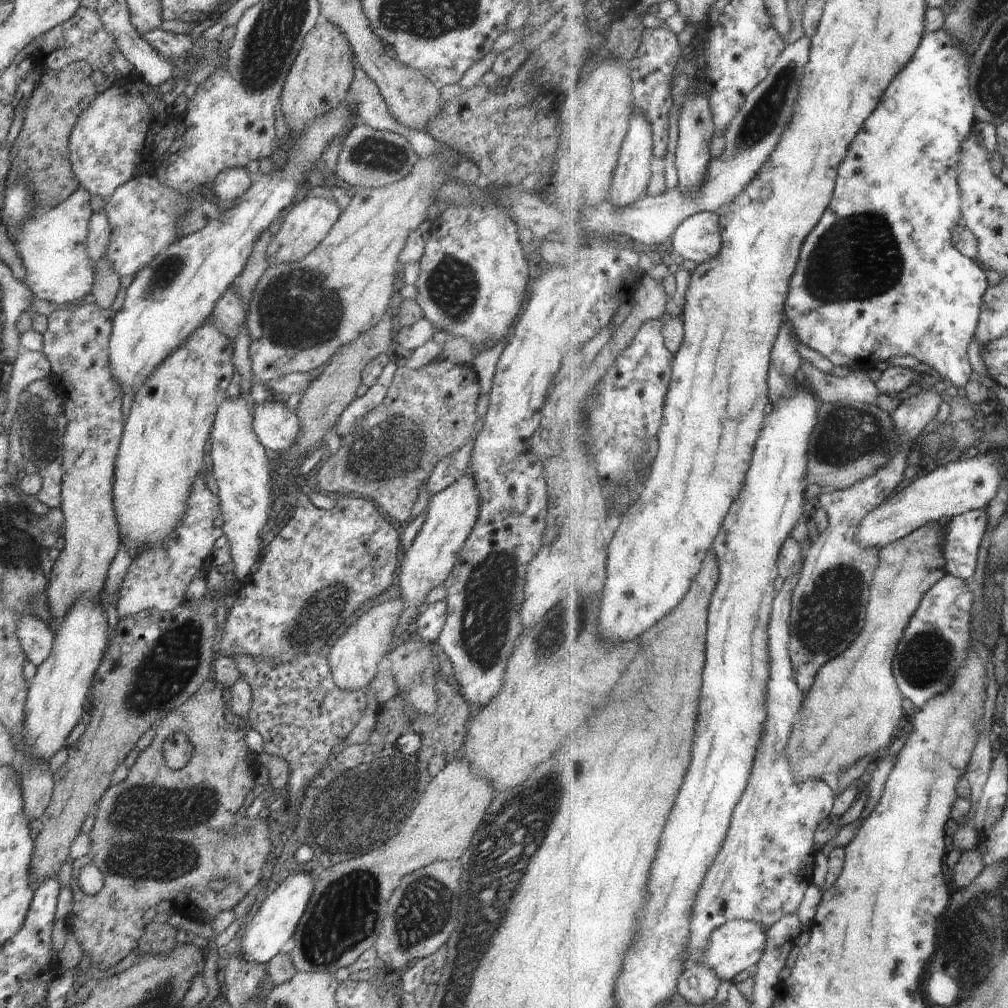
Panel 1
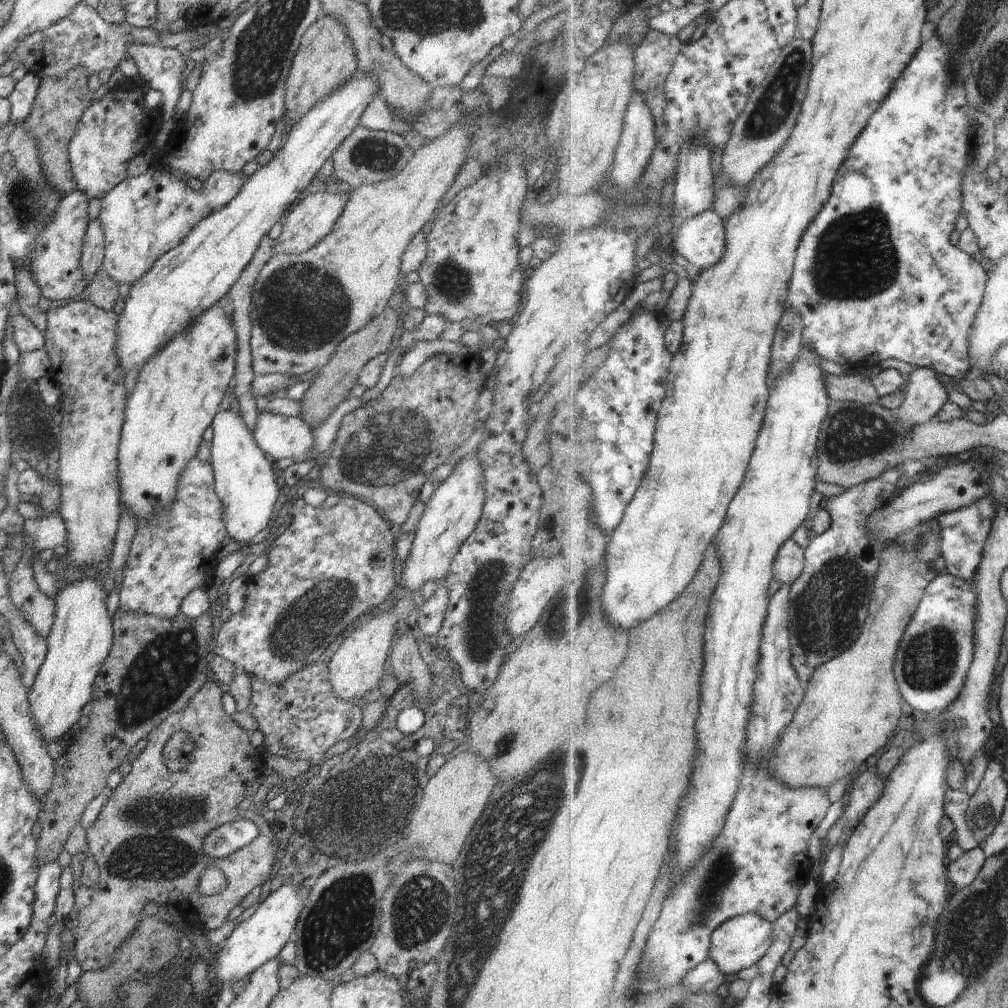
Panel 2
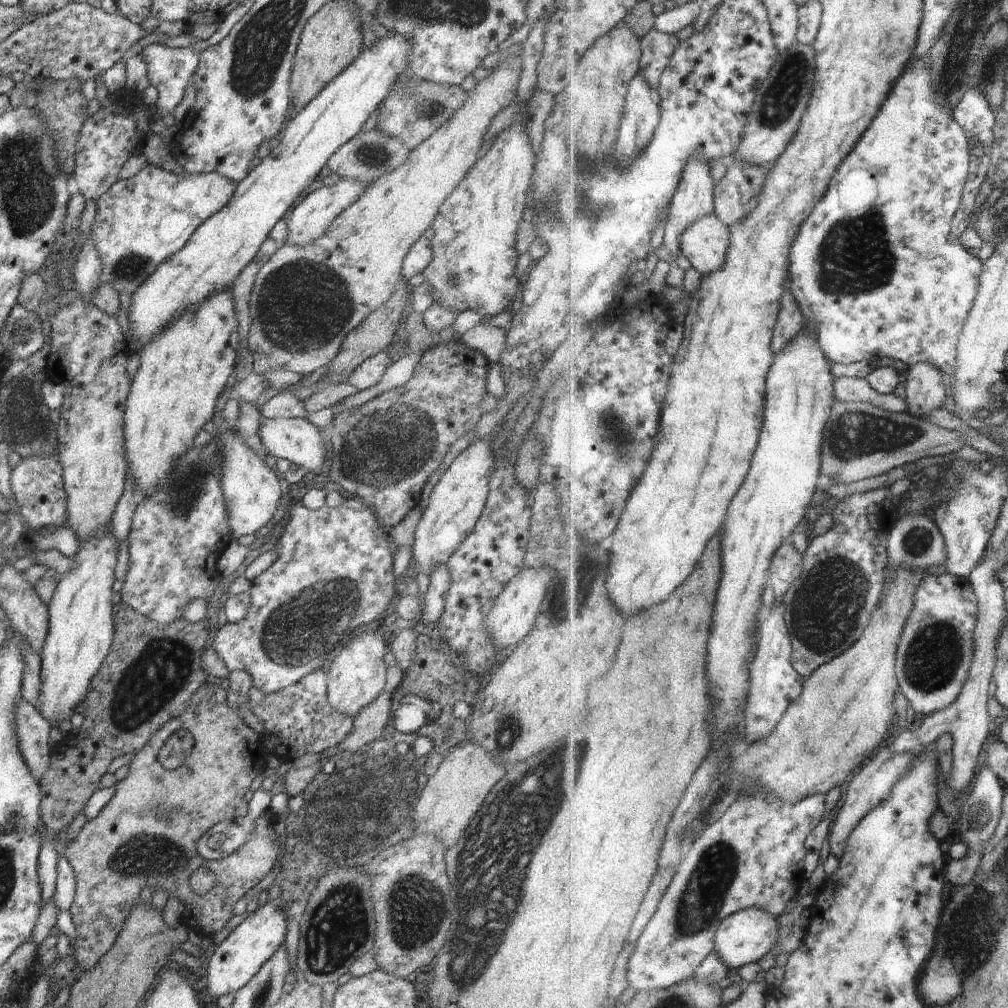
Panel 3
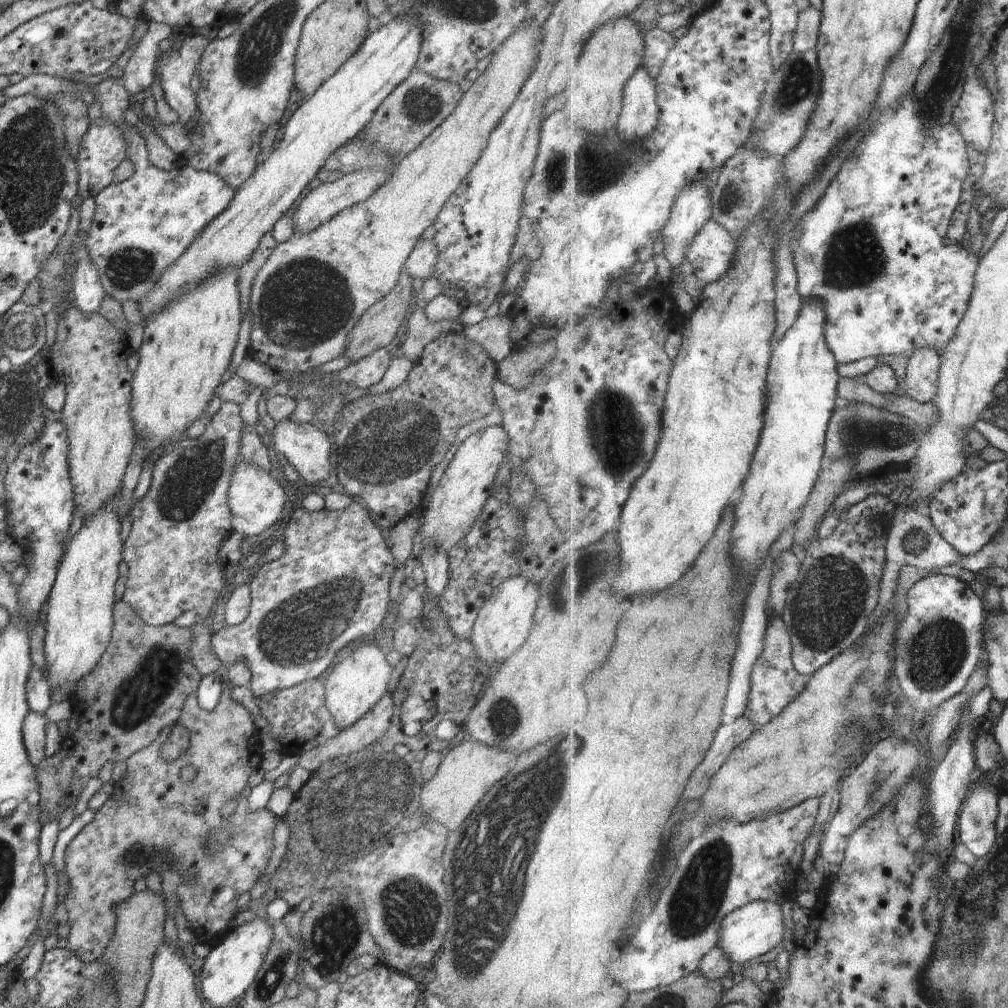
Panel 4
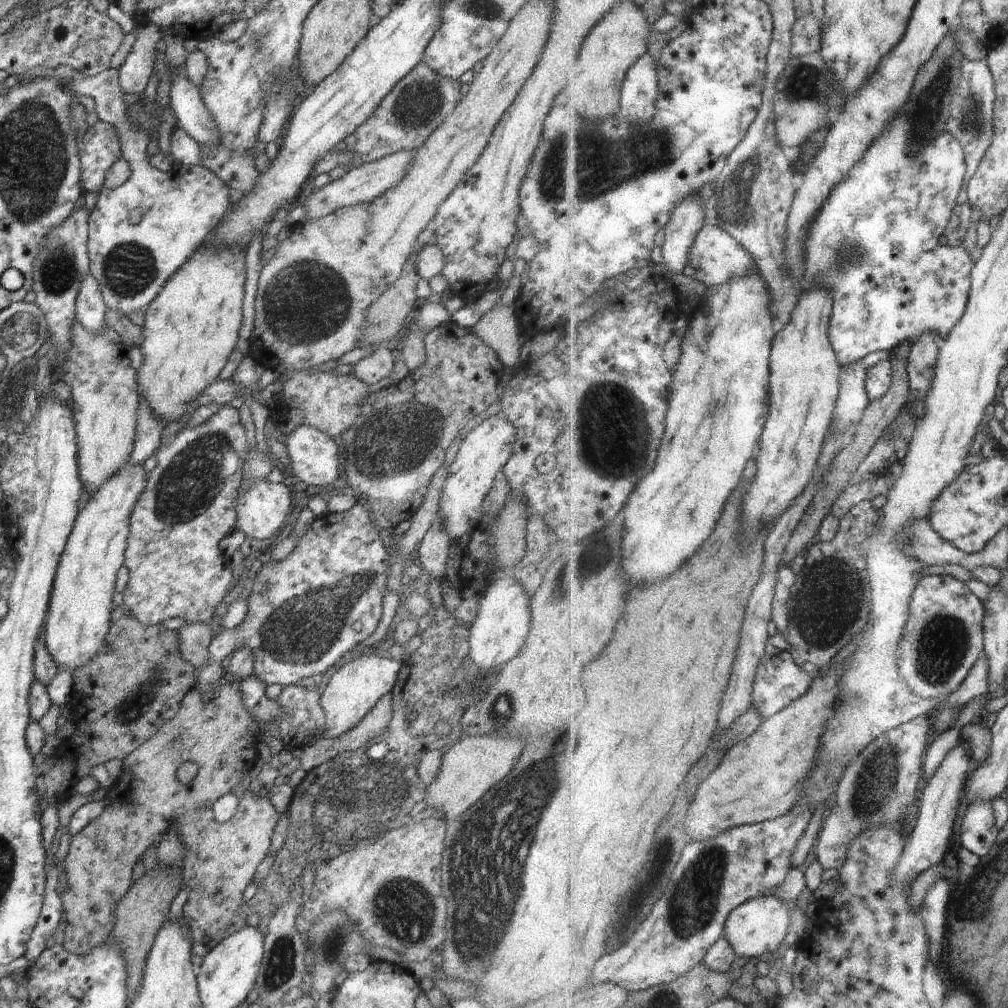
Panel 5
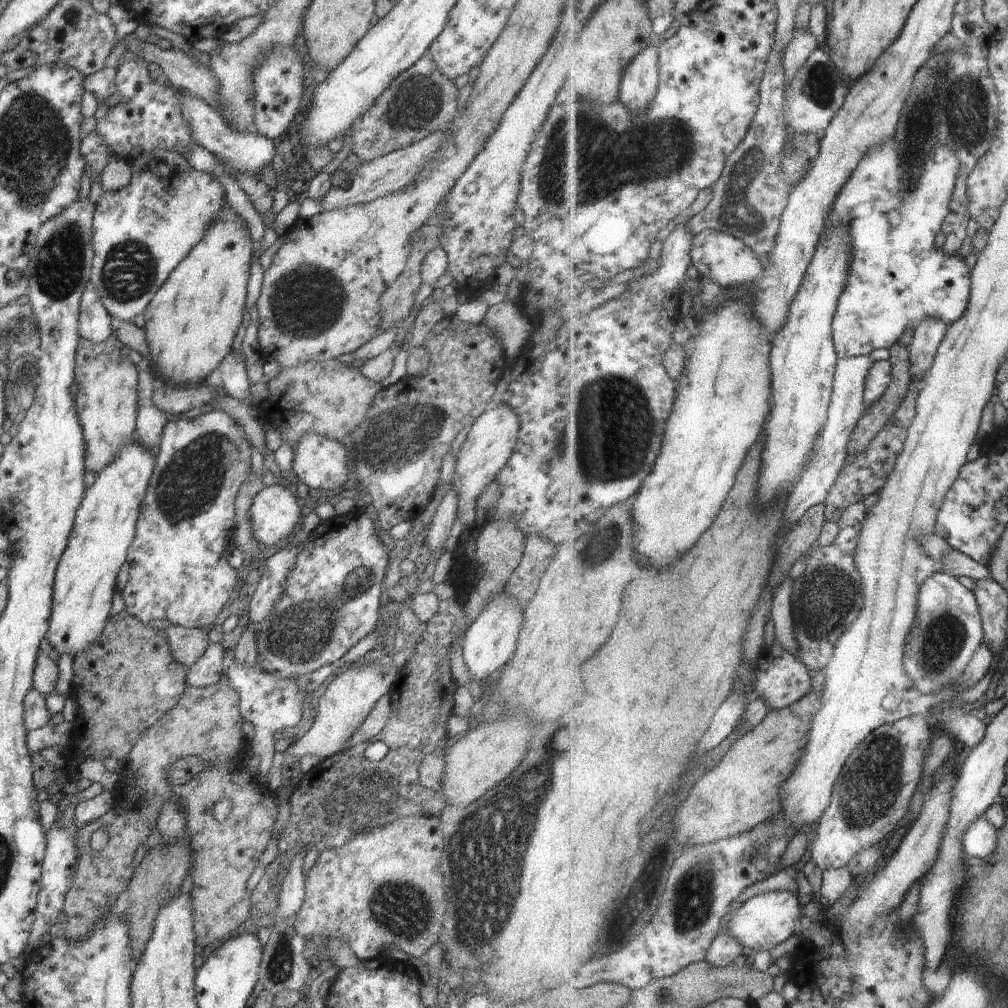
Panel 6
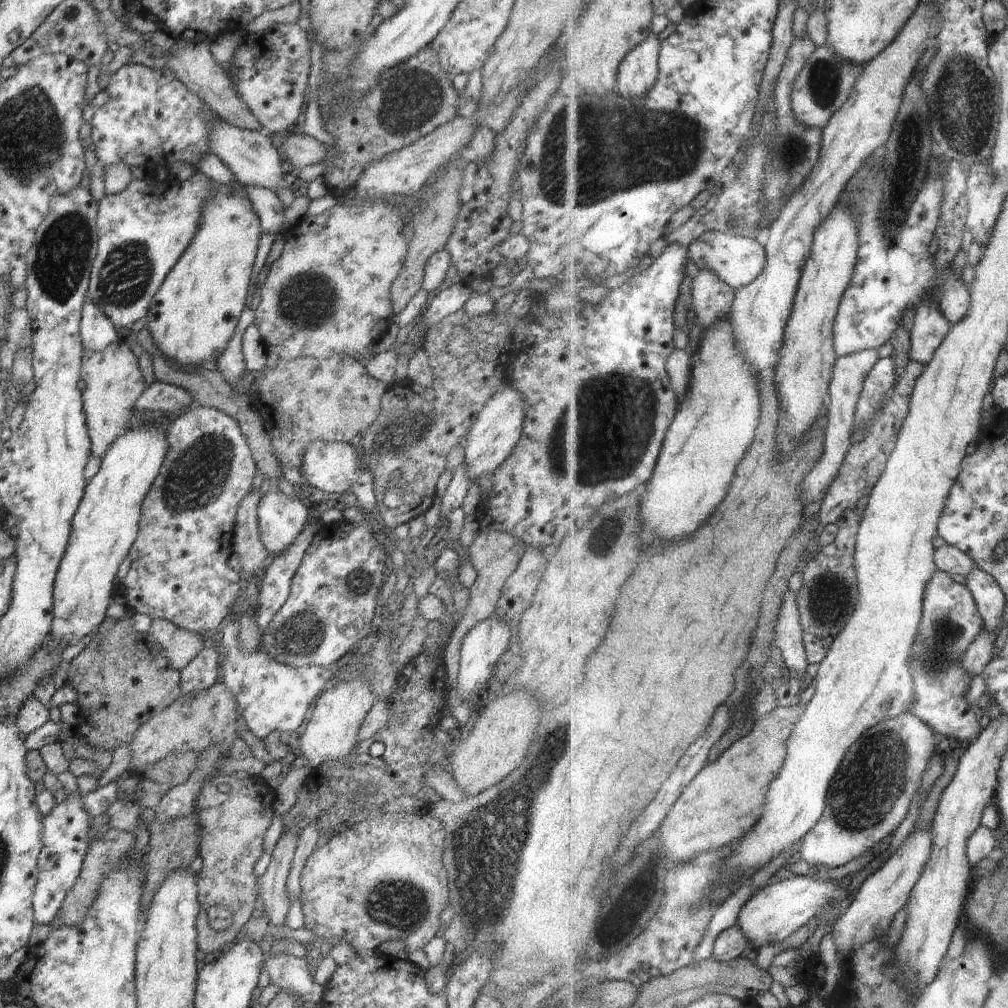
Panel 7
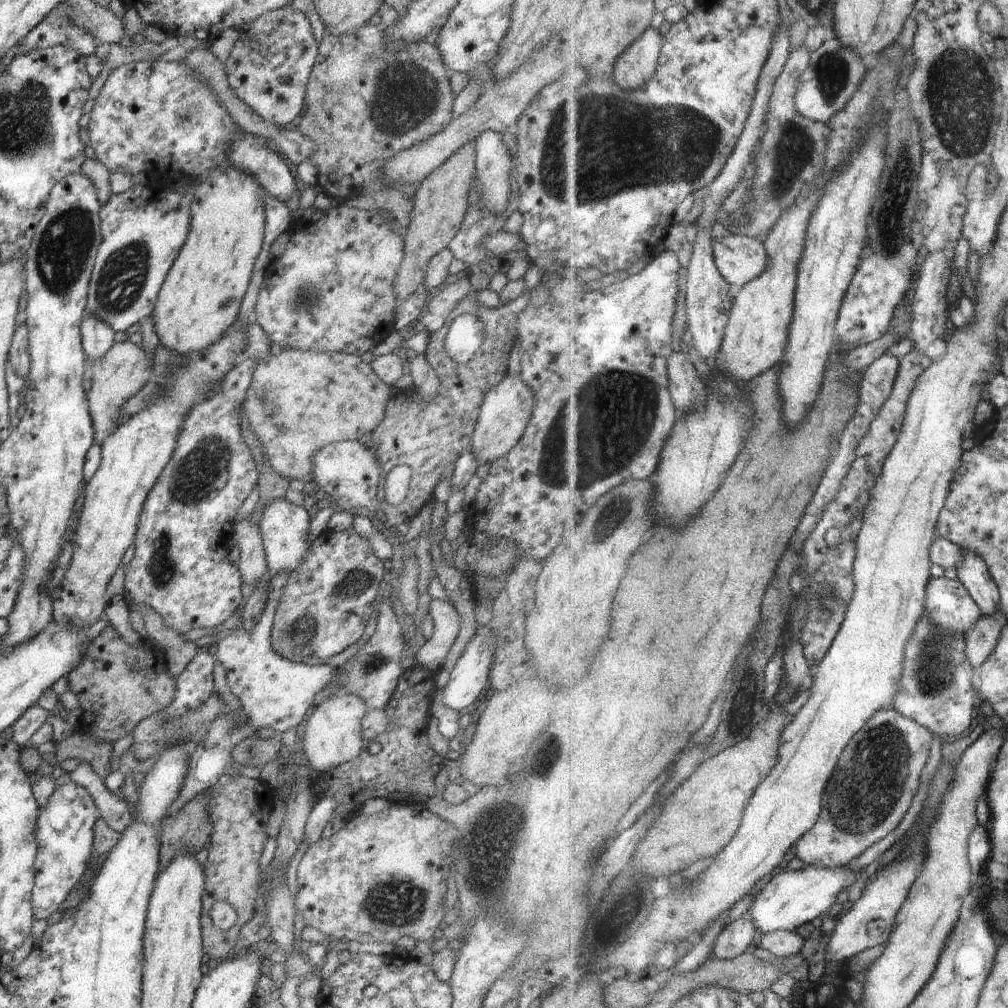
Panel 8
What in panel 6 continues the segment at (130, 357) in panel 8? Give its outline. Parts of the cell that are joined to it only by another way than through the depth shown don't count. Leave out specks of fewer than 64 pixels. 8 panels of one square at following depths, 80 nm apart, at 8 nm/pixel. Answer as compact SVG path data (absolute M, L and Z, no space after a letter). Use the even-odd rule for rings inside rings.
M112 334L110 340L92 344L80 337L76 348L74 383L80 386L76 400L76 412L84 432L86 471L100 474L116 456L116 452L135 438L138 410L138 372L130 360L128 346Z

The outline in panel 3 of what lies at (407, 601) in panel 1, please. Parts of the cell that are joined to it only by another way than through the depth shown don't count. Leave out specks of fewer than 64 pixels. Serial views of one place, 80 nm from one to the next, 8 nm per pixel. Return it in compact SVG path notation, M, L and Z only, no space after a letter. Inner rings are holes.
M488 435L468 446L455 458L433 488L411 544L409 576L428 574L436 567L446 565L460 543L474 530L476 521L484 510L490 490L489 476L495 467L491 440Z

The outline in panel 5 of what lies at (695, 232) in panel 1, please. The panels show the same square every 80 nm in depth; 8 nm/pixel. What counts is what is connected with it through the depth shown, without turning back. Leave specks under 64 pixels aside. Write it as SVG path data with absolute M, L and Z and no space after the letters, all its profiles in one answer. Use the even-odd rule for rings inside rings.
M706 225L700 231L692 251L691 264L696 270L696 279L705 283L708 288L730 284L734 278L742 274L757 271L757 263L744 244L732 236L731 232L712 225Z

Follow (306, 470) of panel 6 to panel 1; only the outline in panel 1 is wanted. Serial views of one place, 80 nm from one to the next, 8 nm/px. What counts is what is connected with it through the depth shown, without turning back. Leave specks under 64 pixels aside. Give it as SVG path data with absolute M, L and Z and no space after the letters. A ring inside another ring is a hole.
M291 394L285 403L274 397L263 403L255 402L254 432L273 458L297 443L301 428L294 412L302 397L303 394Z

